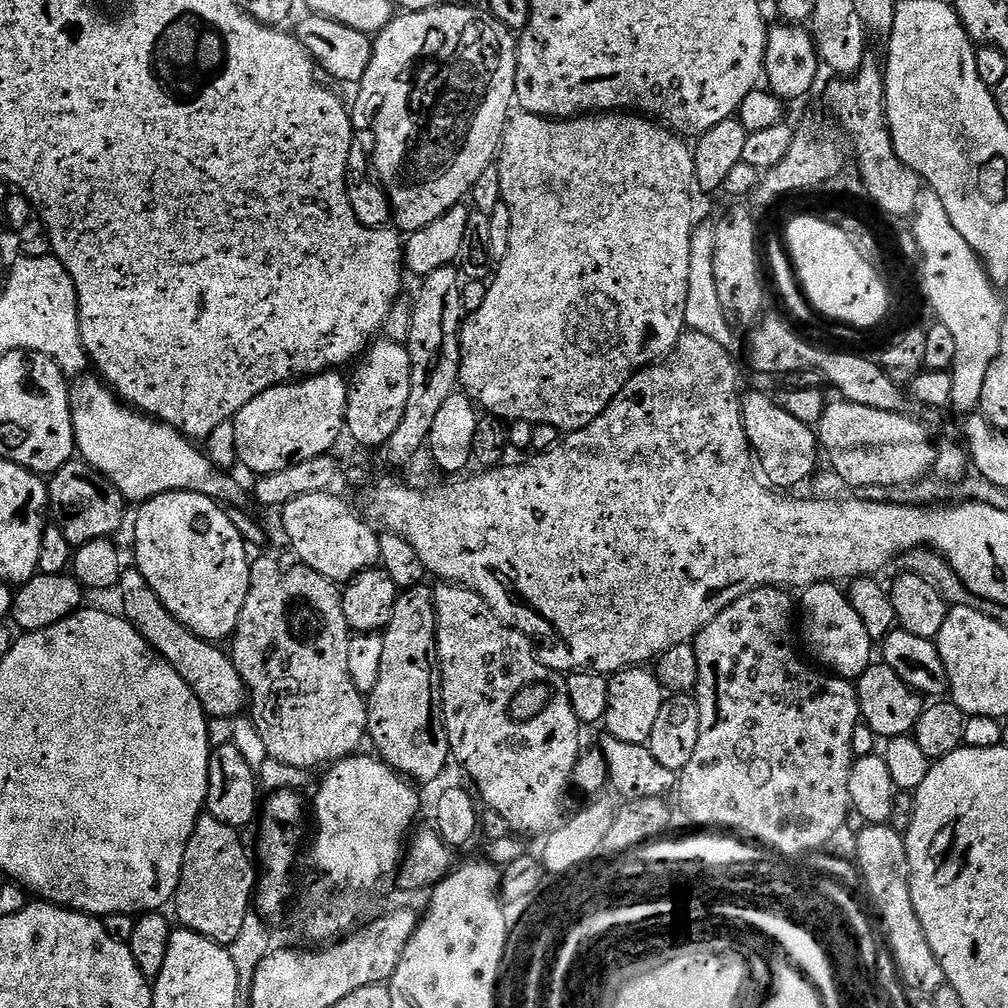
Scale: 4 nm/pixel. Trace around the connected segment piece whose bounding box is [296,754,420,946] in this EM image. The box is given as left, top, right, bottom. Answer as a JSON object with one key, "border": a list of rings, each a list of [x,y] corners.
{"border":[[[364,755],[335,761],[316,792],[316,833],[310,836],[312,864],[336,895],[336,904],[331,904],[312,892],[296,912],[301,934],[316,946],[343,937],[360,912],[360,896],[370,895],[387,876],[397,875],[412,823],[420,812],[420,796],[413,781],[375,755]]]}

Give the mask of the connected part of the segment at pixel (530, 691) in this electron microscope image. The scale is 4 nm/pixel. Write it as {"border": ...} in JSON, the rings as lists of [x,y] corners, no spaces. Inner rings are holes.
{"border":[[[447,582],[439,587],[434,592],[436,658],[451,759],[464,764],[469,778],[480,791],[479,799],[484,799],[513,828],[509,828],[513,833],[529,832],[532,836],[539,832],[551,833],[561,823],[560,799],[582,755],[582,721],[572,709],[565,677],[553,672],[543,659],[540,661],[533,641],[518,629],[503,624],[477,592]]]}

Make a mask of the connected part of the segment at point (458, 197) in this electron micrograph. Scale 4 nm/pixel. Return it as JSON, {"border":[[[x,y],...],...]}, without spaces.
{"border":[[[445,2],[440,8],[427,8],[421,12],[405,11],[403,14],[393,16],[392,21],[375,37],[370,64],[366,67],[365,76],[358,85],[361,106],[368,112],[376,112],[372,116],[372,136],[376,139],[374,172],[377,174],[375,175],[379,183],[387,189],[395,227],[408,234],[418,231],[419,228],[427,228],[430,222],[442,218],[442,214],[446,214],[455,204],[461,203],[465,199],[464,195],[487,174],[488,167],[491,164],[493,167],[500,151],[500,144],[504,141],[504,129],[510,119],[516,99],[518,40],[502,22],[498,22],[491,14],[486,14],[483,7],[480,8],[467,8],[464,4]]]}

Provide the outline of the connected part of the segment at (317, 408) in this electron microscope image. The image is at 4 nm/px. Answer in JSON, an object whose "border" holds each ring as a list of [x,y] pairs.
{"border":[[[336,370],[320,372],[302,380],[293,380],[291,384],[279,384],[246,402],[242,410],[232,420],[235,431],[237,458],[241,465],[256,472],[257,477],[274,474],[286,470],[292,464],[306,462],[307,459],[327,456],[332,447],[339,442],[347,429],[346,410],[348,409],[348,385],[343,373]]]}

